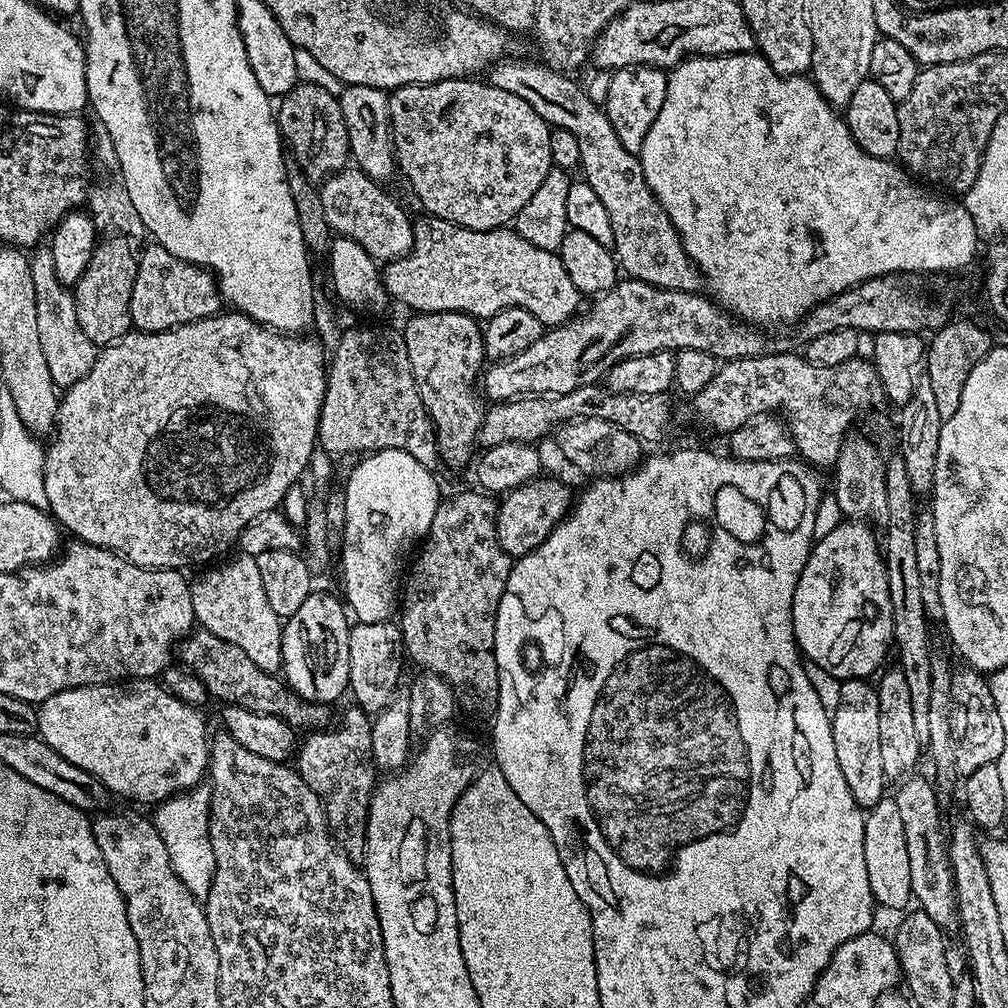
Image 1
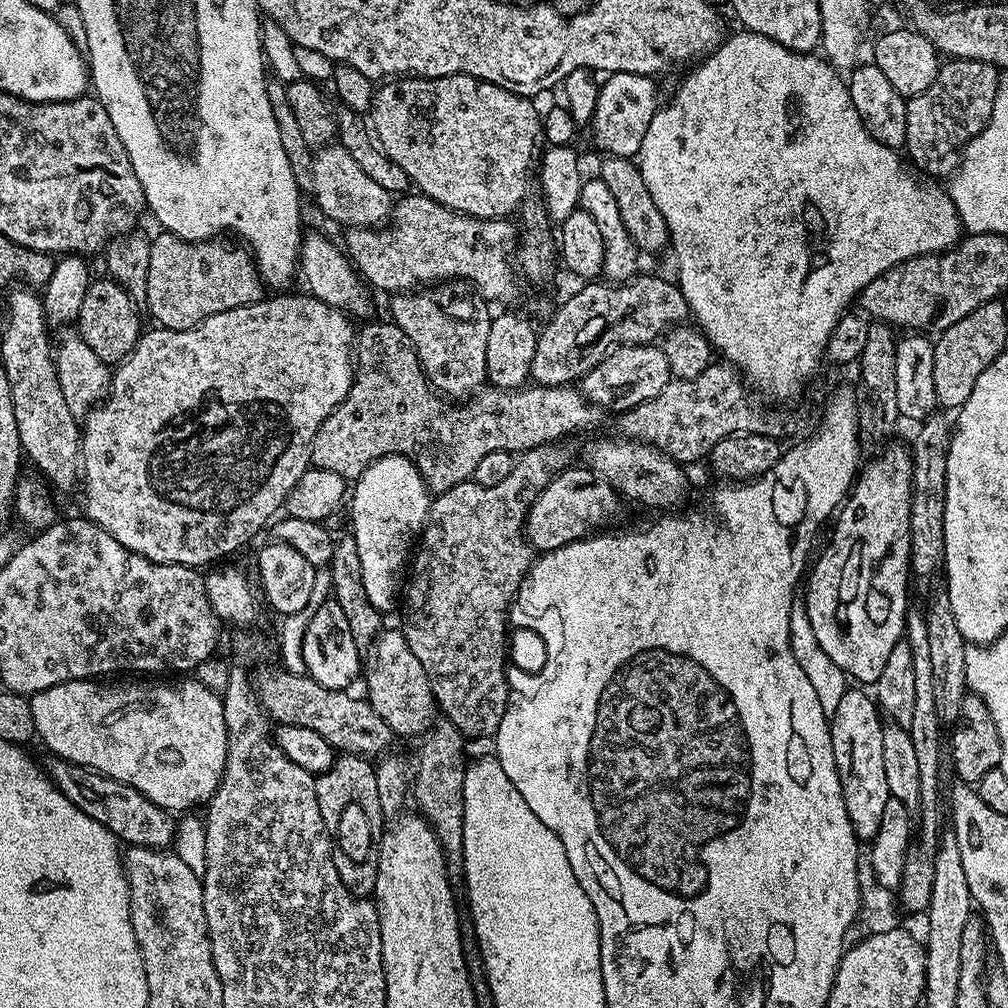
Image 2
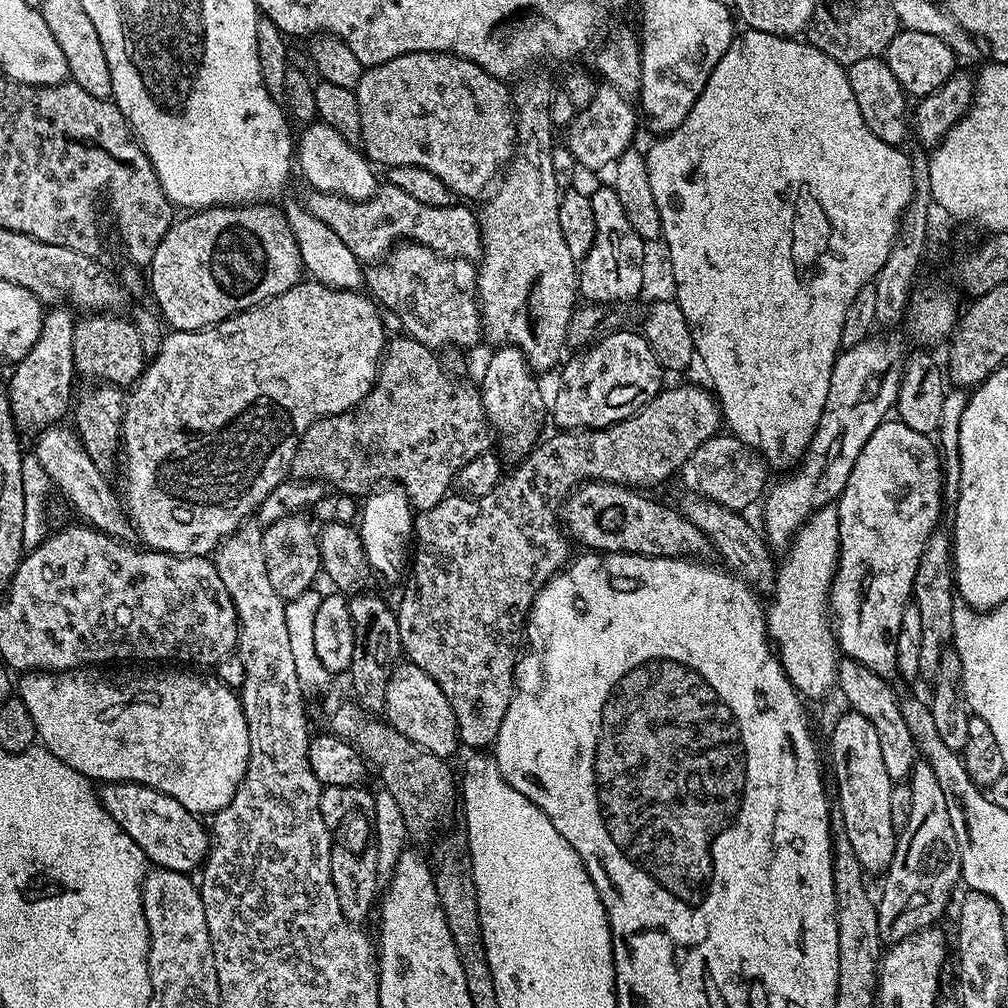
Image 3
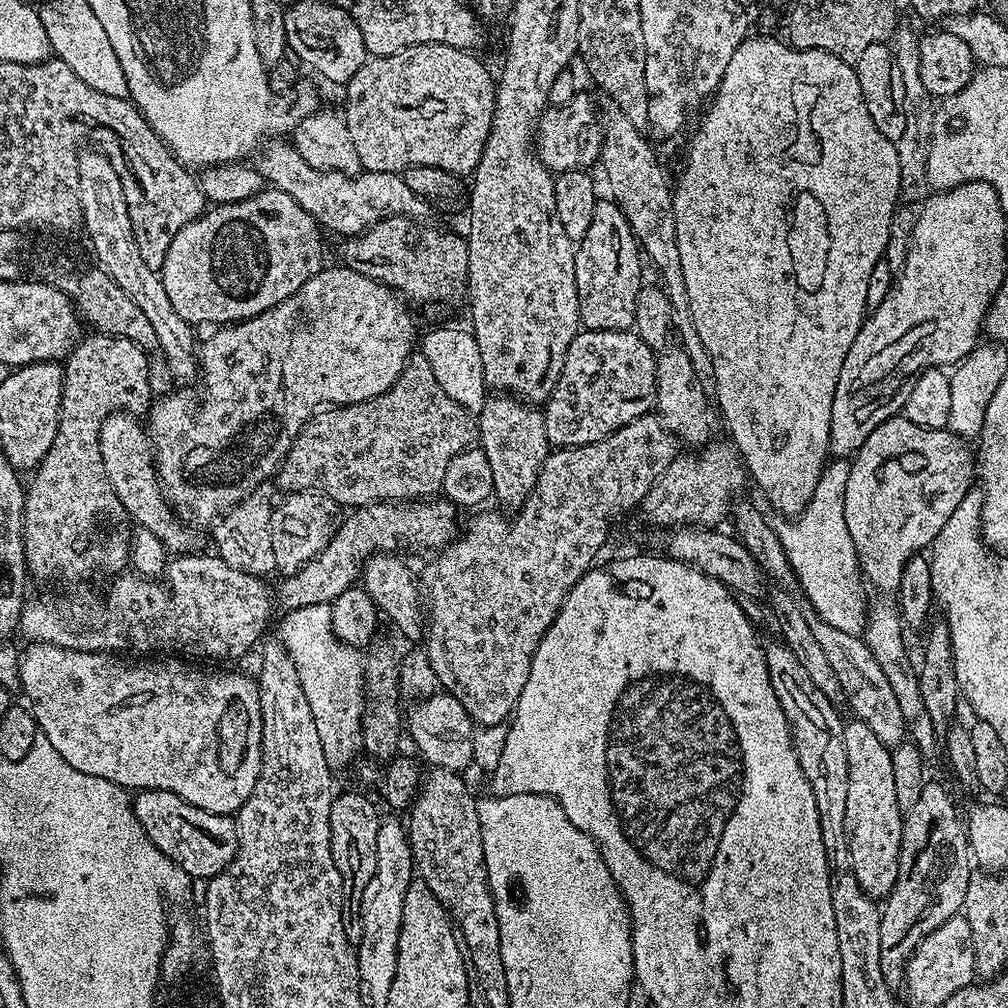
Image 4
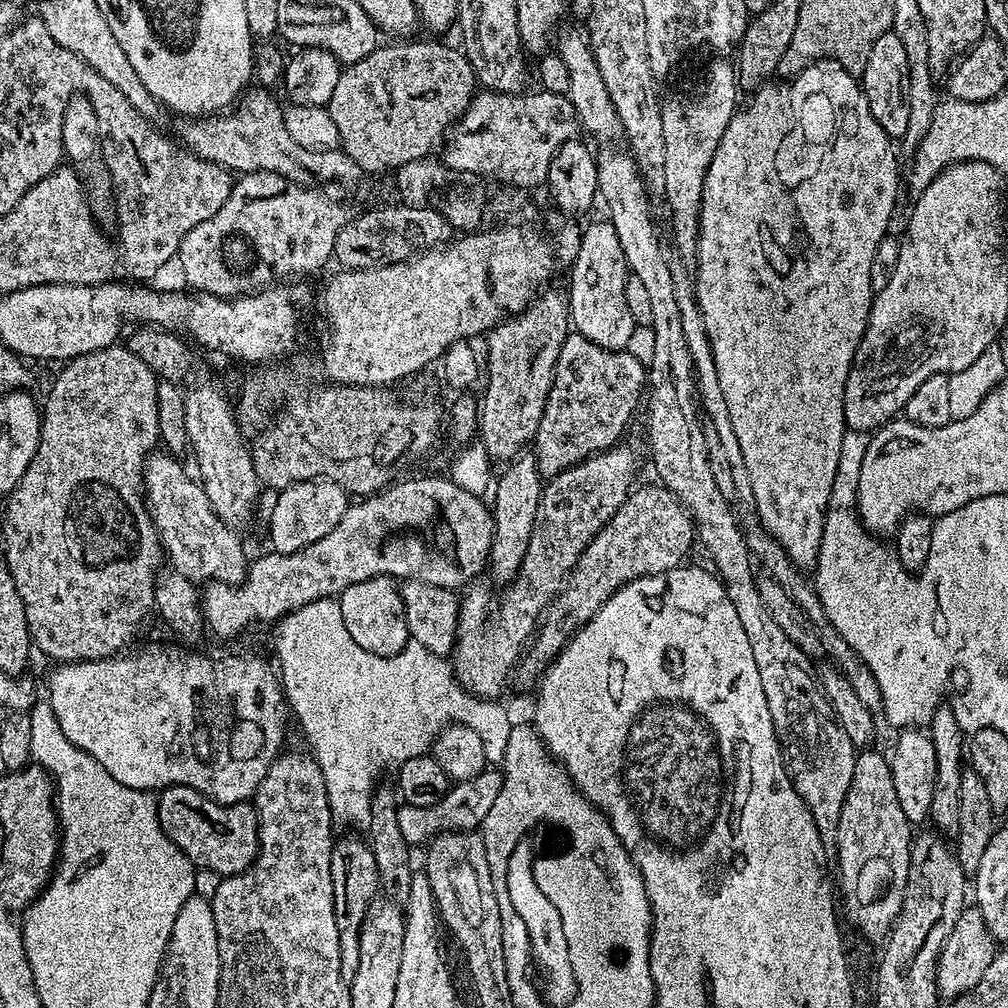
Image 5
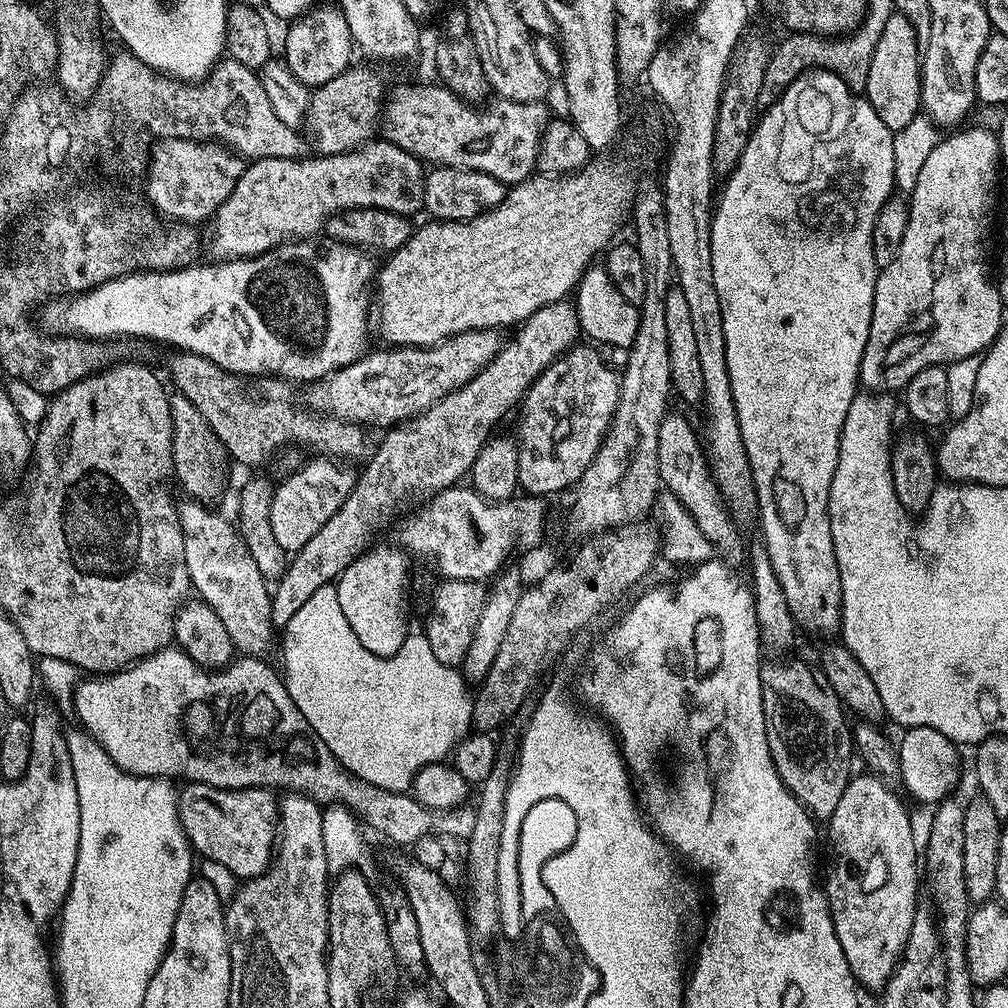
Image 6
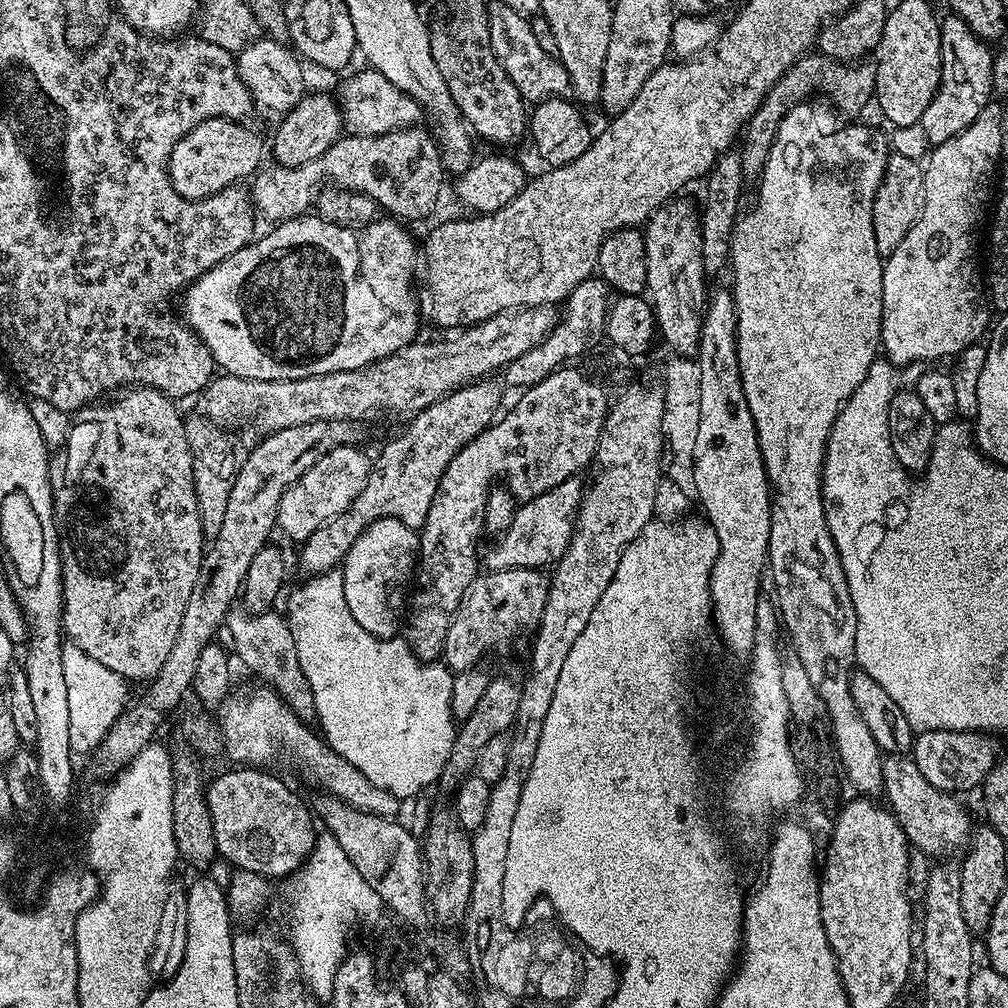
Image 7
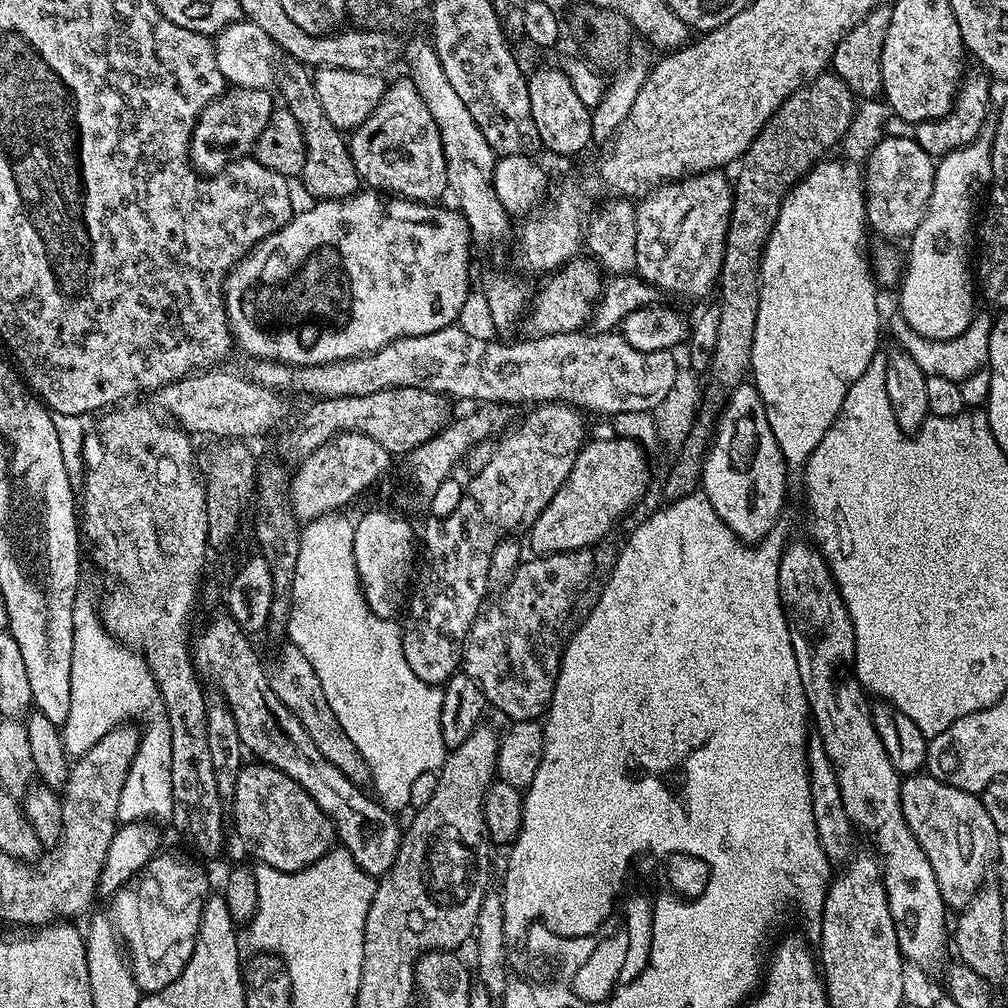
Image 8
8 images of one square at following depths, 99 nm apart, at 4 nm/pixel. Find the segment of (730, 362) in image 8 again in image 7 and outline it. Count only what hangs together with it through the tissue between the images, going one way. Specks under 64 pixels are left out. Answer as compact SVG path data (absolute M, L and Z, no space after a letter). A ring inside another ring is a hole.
M805 54L799 60L794 61L774 82L774 86L766 94L766 98L760 103L758 110L748 119L742 133L742 143L738 148L741 170L745 177L759 177L760 172L766 166L766 158L770 154L770 146L778 134L778 126L782 122L782 118L786 118L786 114L794 106L811 101L815 97L812 96L815 92L824 92L823 99L844 118L860 118L864 107L874 99L876 95L875 63L844 63L821 54L812 55Z

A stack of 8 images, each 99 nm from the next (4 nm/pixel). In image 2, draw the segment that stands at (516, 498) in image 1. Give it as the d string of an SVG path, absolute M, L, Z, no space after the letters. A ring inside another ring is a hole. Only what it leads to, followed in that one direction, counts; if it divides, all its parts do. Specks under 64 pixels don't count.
M569 466L545 486L542 494L530 506L524 520L524 534L537 553L553 552L570 542L578 542L585 536L607 529L608 524L620 512L622 497L614 491L610 482L598 478L588 467Z

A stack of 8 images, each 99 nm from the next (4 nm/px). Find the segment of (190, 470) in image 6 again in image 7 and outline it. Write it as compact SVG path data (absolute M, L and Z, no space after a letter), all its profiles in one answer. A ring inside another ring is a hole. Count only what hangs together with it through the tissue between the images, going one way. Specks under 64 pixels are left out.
M197 412L184 419L186 442L190 444L191 466L194 467L195 497L198 498L200 521L205 539L213 540L222 528L223 515L226 514L227 499L234 488L238 470L245 465L247 445L237 437L237 433L222 428L203 413Z

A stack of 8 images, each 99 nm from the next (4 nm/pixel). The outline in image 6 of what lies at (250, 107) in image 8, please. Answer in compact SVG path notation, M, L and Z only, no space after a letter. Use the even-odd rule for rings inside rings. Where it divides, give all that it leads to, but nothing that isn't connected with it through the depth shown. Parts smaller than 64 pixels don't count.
M162 140L153 145L152 161L149 159L146 164L146 200L161 217L169 216L167 219L172 222L196 226L199 220L215 217L246 167L237 153L219 142Z

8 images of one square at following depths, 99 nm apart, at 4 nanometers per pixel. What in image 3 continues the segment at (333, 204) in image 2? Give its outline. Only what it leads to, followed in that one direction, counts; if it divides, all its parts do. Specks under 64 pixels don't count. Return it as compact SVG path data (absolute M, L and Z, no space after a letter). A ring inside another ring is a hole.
M312 122L307 125L308 128L300 136L300 141L295 141L294 156L298 161L298 172L308 179L308 188L317 192L329 192L335 196L344 196L348 200L369 200L376 195L378 191L378 183L376 184L376 176L373 165L367 156L357 145L351 144L338 132L332 129L330 125L321 122Z

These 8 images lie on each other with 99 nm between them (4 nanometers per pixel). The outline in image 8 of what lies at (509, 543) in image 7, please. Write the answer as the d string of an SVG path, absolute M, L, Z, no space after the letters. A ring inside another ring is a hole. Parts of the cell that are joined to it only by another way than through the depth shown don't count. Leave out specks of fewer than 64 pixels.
M589 439L584 447L580 449L580 453L576 455L576 460L572 464L570 474L566 478L566 482L562 482L562 486L558 490L558 494L554 494L554 498L550 498L550 502L546 506L546 510L542 510L542 514L537 518L530 531L527 533L528 540L532 543L532 552L542 556L553 556L559 552L579 552L581 550L591 549L591 544L596 544L640 499L644 496L644 491L648 488L648 460L644 457L644 452L632 440L592 440Z

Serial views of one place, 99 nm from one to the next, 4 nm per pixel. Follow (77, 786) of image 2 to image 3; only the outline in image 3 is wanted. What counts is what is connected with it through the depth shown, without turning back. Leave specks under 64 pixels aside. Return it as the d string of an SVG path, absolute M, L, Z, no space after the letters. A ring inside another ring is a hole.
M117 780L105 783L99 789L98 795L102 806L110 814L110 818L114 818L114 822L118 822L118 826L122 826L122 830L126 830L126 834L130 834L130 838L134 838L134 842L138 842L140 849L155 867L192 874L195 873L195 868L197 871L208 859L209 829L206 827L205 821L203 824L200 821L203 819L197 813L186 810L186 806L182 806L182 802L162 794L157 788L136 784L133 780Z

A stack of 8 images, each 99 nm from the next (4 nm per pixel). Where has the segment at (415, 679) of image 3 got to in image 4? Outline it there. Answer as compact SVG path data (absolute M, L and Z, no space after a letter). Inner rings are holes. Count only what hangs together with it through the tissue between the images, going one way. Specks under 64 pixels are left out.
M435 692L423 697L406 714L406 732L418 748L419 757L432 768L449 769L452 772L464 772L473 765L476 756L474 725L466 714L465 707L452 695Z

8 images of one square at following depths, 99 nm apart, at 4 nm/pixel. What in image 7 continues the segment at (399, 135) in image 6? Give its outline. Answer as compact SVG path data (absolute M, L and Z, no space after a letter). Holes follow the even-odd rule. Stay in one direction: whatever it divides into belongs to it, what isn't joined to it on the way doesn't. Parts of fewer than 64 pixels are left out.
M363 70L348 76L340 84L338 103L344 119L344 132L350 136L385 136L397 128L411 128L422 120L422 109L410 94L398 90L390 78L375 70Z

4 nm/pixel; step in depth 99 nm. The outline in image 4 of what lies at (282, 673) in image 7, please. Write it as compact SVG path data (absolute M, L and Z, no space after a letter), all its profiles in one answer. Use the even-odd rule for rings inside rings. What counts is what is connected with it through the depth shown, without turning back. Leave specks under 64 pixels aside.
M114 412L104 419L104 425L100 431L100 453L110 484L114 486L129 517L139 527L150 530L150 534L157 536L169 553L195 553L197 551L196 536L186 525L179 524L172 517L174 509L168 503L156 474L152 441L148 438L145 425L141 421L139 424L136 420L139 419L131 412Z

